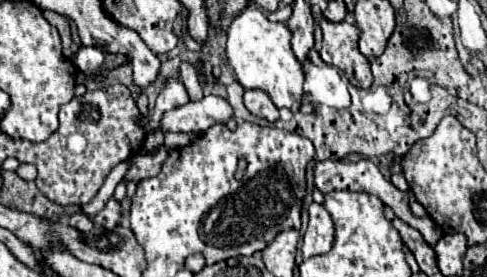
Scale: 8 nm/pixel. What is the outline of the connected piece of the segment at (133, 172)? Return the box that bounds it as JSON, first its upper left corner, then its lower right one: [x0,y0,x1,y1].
[123,147,171,183]

